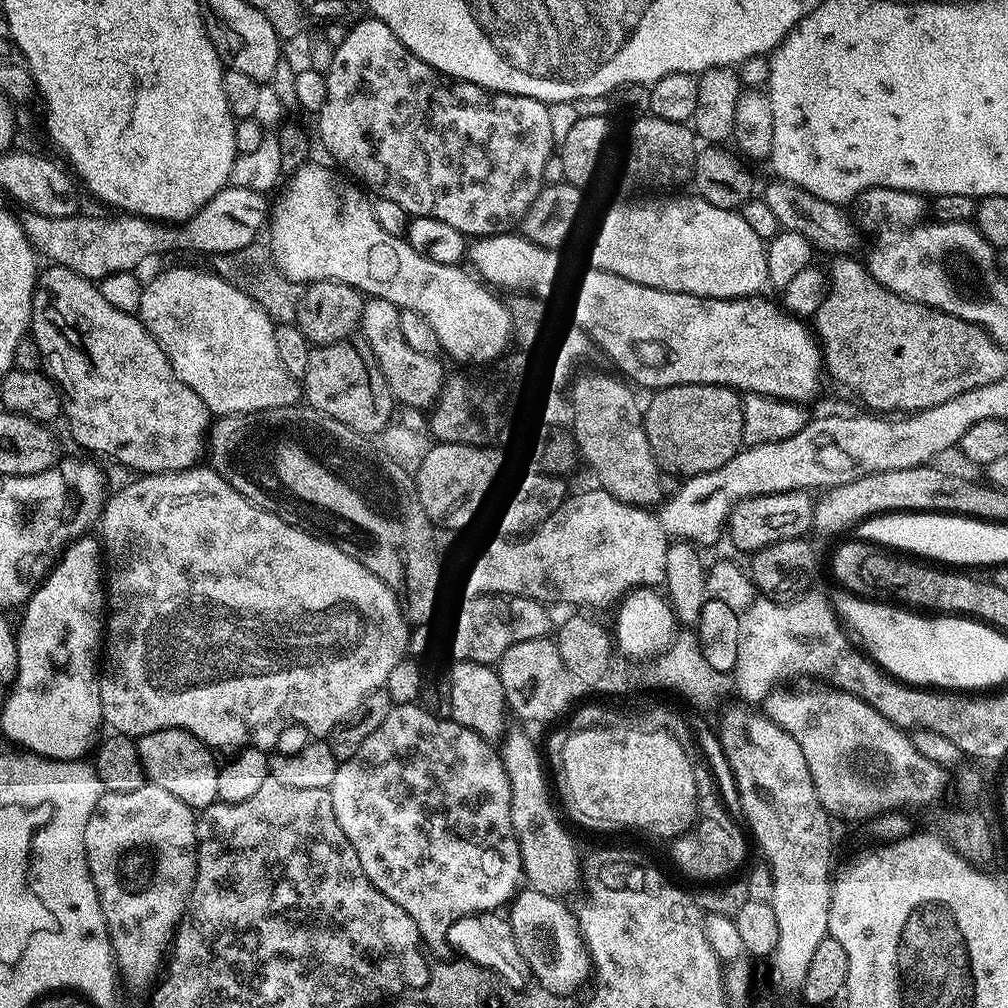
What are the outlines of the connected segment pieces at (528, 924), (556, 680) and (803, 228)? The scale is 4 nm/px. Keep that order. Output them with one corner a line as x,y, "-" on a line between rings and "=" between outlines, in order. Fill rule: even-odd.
528,886
512,897
506,918
512,927
518,954
522,954
531,979
536,979
543,991
568,998
571,997
571,992
576,992
583,986
587,976
589,979
592,960
584,945
577,913
573,909
571,912
564,903
559,896
542,894
=
555,639
527,640
514,646
498,662
498,671
511,711
524,720
556,720
573,707
578,685
562,662
=
774,178
768,183
762,199
765,200
770,210
777,215
781,229
787,232
796,232
806,237
815,249
820,249
827,254
849,255
853,253
858,244
857,225
848,221
847,212
841,205
826,202
817,195
810,194
804,187
790,183
783,178

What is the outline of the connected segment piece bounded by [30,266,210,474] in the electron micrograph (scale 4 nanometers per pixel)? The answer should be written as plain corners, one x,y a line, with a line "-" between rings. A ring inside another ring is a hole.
48,266
48,269
41,271
36,278
36,292
32,296
32,323
30,325
30,336
38,342
38,346
44,355
46,372
49,377
58,385
62,396
62,412
68,415
68,424
72,427
72,436
84,448
89,448
92,452
101,452
104,456
109,456
112,460
117,460
120,464
125,464
128,468
133,468
136,474
151,474
154,472
181,472
187,468
197,467
201,463
201,454
206,448
206,433
210,427
210,413
208,407
186,386
174,373
166,354
161,350
144,325
133,313
114,310
106,298
102,298
99,287
93,281
87,280
82,274
78,274
69,268
59,266

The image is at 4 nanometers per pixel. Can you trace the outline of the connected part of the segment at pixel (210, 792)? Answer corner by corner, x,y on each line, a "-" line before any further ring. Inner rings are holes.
167,728
151,732
136,740
136,749
144,767
147,783
162,786
169,794
174,794
186,806
194,810
203,810
217,803
218,774
220,768
214,757
213,749
209,748
194,734
181,728

